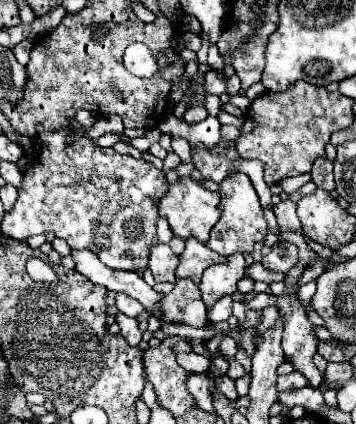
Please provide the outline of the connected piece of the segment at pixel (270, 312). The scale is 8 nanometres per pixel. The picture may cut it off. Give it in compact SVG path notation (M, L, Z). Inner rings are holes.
M276 306L264 308L264 320L262 320L262 324L258 326L258 332L264 332L264 330L272 328L276 320L278 320L278 308L276 308Z

